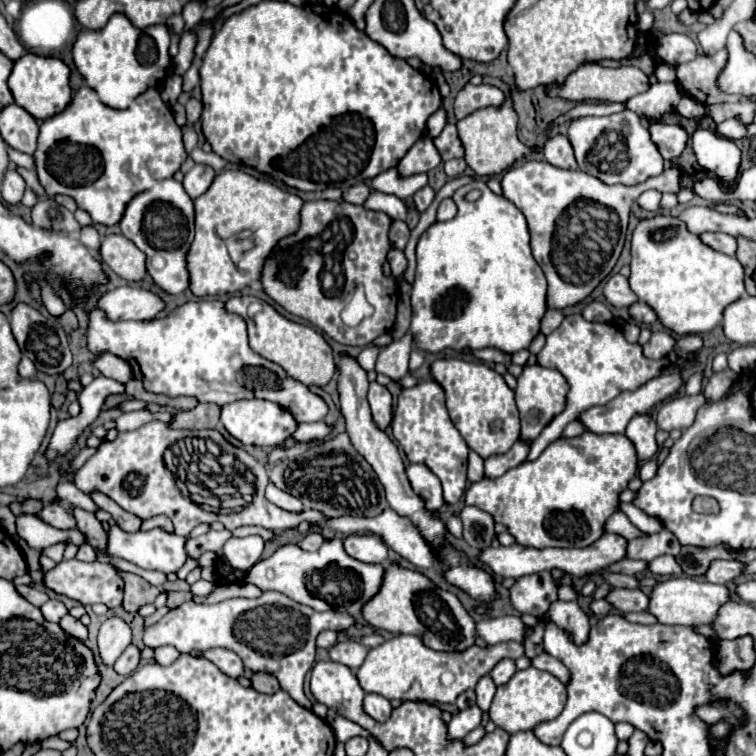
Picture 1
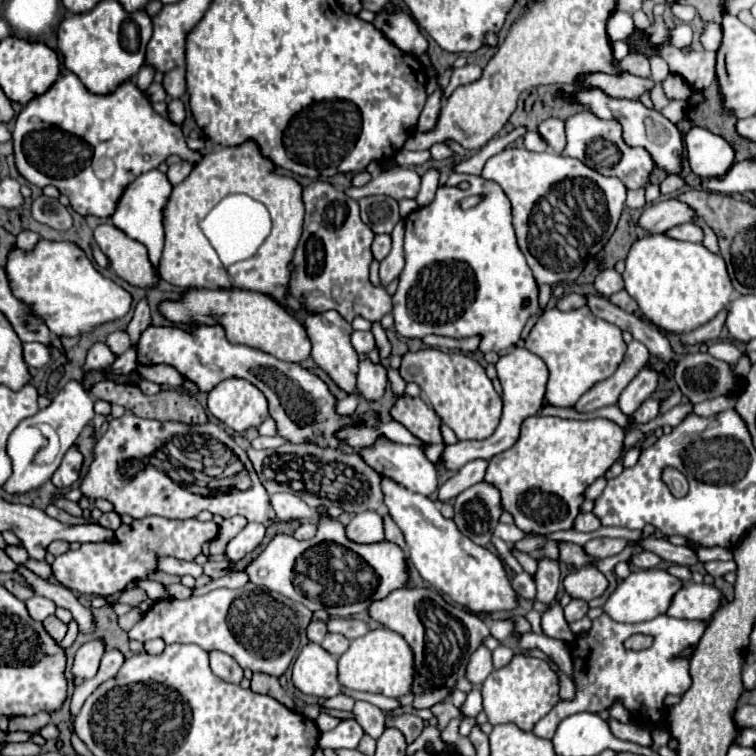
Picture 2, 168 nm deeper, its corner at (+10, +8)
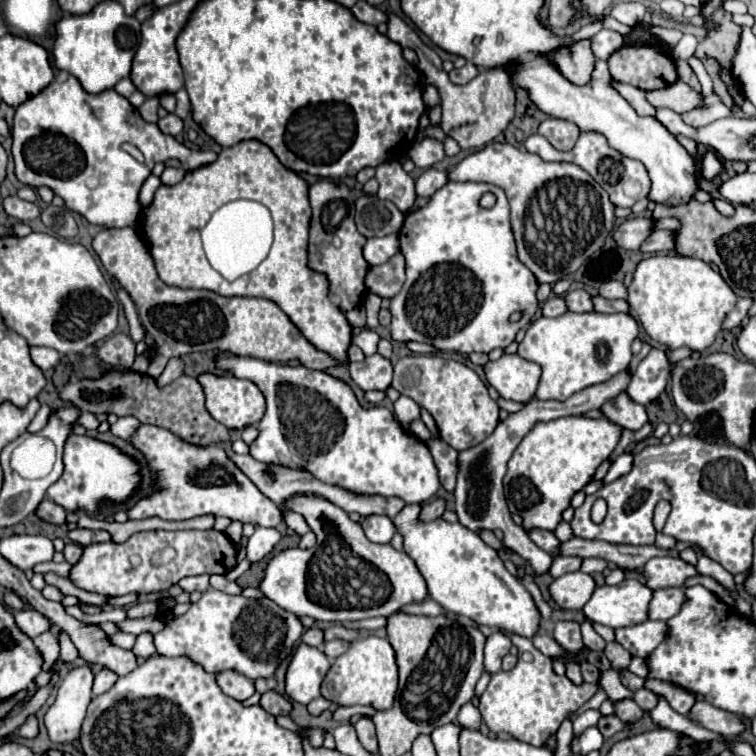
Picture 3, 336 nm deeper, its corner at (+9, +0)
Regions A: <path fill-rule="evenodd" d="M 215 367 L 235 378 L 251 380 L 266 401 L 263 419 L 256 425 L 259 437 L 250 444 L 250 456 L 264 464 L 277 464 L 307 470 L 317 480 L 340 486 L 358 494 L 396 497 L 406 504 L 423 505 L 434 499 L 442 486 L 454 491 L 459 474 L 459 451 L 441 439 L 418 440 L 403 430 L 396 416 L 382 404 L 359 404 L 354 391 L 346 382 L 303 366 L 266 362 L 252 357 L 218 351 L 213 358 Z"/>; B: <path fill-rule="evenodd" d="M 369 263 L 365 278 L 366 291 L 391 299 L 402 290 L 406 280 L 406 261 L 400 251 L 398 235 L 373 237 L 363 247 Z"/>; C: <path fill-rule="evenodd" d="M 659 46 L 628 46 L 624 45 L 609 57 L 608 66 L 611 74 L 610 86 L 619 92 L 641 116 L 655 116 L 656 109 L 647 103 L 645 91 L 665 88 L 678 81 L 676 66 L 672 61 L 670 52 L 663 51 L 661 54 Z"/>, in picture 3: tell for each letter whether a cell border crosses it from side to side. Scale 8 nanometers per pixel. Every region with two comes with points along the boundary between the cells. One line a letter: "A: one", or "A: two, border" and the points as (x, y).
A: two, border (424, 441), (423, 443), (432, 458), (439, 482), (442, 485)
B: two, border (400, 251), (396, 252), (386, 262), (370, 267)
C: two, border (612, 79), (631, 83), (644, 91)

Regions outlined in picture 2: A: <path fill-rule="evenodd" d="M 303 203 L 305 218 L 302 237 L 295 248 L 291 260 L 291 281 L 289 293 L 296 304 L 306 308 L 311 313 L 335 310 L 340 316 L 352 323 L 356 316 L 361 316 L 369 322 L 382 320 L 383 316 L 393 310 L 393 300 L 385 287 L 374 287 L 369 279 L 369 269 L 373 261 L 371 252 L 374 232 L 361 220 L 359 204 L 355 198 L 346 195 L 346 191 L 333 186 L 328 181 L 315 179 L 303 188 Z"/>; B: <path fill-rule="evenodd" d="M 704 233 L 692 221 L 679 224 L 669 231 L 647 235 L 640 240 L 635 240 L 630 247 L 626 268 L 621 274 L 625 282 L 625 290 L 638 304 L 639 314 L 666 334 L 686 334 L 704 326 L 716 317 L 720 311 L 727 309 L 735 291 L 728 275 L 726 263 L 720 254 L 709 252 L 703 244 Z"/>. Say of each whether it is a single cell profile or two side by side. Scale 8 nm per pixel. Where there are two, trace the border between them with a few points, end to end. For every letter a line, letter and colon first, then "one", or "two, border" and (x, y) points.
A: one
B: two, border (662, 233), (674, 239), (701, 243)

